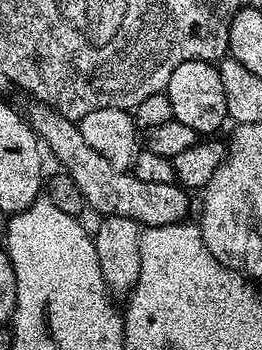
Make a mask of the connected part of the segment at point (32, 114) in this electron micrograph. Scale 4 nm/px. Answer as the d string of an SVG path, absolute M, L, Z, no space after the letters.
M35 102L30 106L31 109L26 109L25 119L39 137L42 147L55 155L56 162L67 171L68 178L75 183L75 188L83 195L84 202L93 211L99 212L100 217L129 218L148 228L177 224L188 219L188 189L178 183L141 182L141 178L137 178L130 171L117 170L117 166L105 162L105 158L101 158L101 154L97 154L97 150L93 150L93 146L85 142L76 121L65 118L48 104Z

